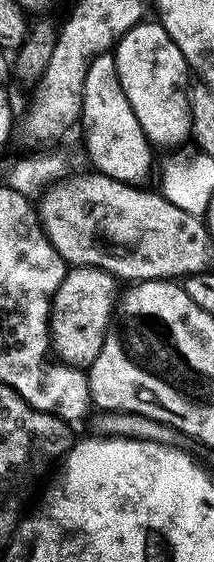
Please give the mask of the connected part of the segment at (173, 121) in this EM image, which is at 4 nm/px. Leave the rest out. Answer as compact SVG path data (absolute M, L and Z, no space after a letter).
M159 21L137 23L125 35L119 36L114 56L121 89L133 106L134 116L149 142L172 147L187 135L191 136L194 130L188 83L190 68L184 60L182 49L178 49L164 24Z

